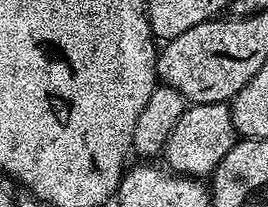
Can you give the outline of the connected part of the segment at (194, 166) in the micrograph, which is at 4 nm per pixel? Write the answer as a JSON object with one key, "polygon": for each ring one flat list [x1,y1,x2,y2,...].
{"polygon":[[194,103,185,106,182,117,178,117,178,125,174,125,174,133,170,133,166,141,162,159,165,159,163,162,167,170,173,173,208,177,236,142,238,136,232,124,232,109,228,103]]}

